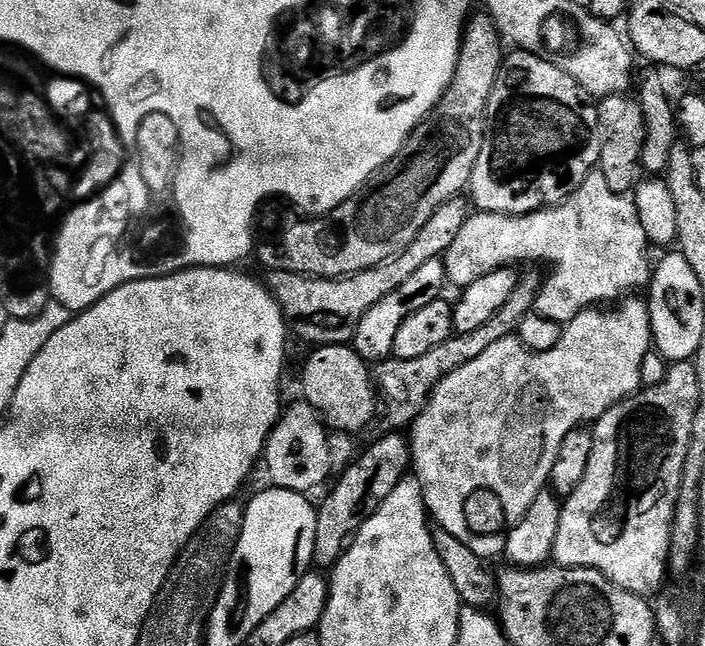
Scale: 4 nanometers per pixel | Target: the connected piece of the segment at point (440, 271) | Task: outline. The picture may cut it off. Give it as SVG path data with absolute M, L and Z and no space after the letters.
M443 259L434 262L426 262L417 272L406 281L403 286L398 286L394 294L386 294L382 302L370 306L366 314L362 314L362 322L358 322L358 330L354 334L351 347L363 360L369 362L379 362L387 360L392 356L394 350L394 338L398 335L398 330L410 318L412 314L418 314L418 310L430 306L430 302L441 299L445 295L444 288L449 287L448 275Z

